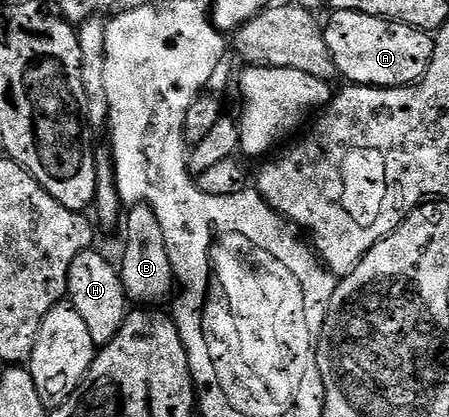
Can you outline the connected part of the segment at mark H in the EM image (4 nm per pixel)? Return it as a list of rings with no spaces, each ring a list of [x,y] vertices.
[[[88,250],[73,258],[73,266],[69,266],[66,299],[77,310],[77,314],[81,314],[85,326],[89,326],[89,334],[95,345],[102,346],[113,342],[117,330],[121,330],[129,311],[129,301],[120,269],[95,251]]]

